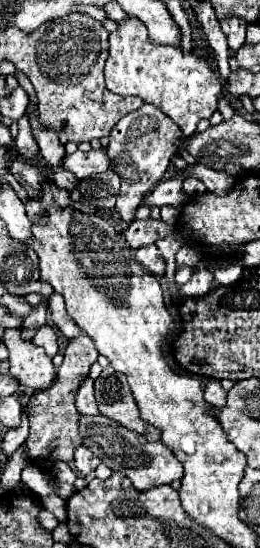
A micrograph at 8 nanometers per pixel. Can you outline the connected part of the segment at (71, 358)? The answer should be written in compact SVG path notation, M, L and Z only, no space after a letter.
M82 331L76 339L72 339L64 351L64 363L58 369L58 379L48 391L38 391L30 397L28 403L28 421L30 421L30 435L26 439L28 457L36 461L46 471L52 471L58 461L72 463L74 449L82 445L82 435L78 431L78 409L74 405L74 395L82 385L82 379L88 377L92 363L98 359L98 351L92 339Z

